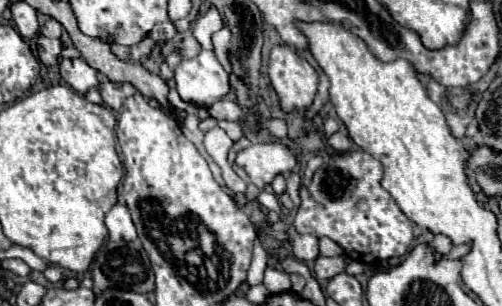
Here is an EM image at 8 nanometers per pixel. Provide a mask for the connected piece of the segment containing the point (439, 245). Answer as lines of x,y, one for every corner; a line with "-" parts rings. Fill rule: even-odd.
436,234
430,244
432,244
436,250
440,250
442,254
448,254
448,252
452,250
452,240
450,240
448,236
444,236
444,234

